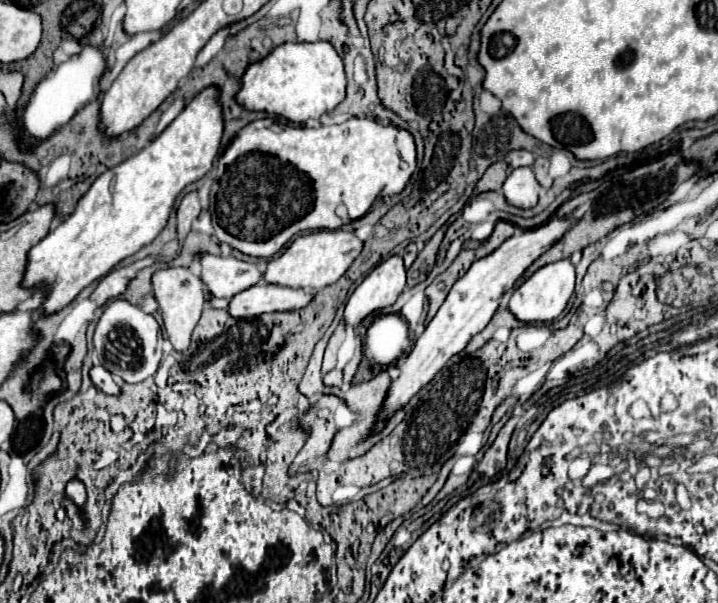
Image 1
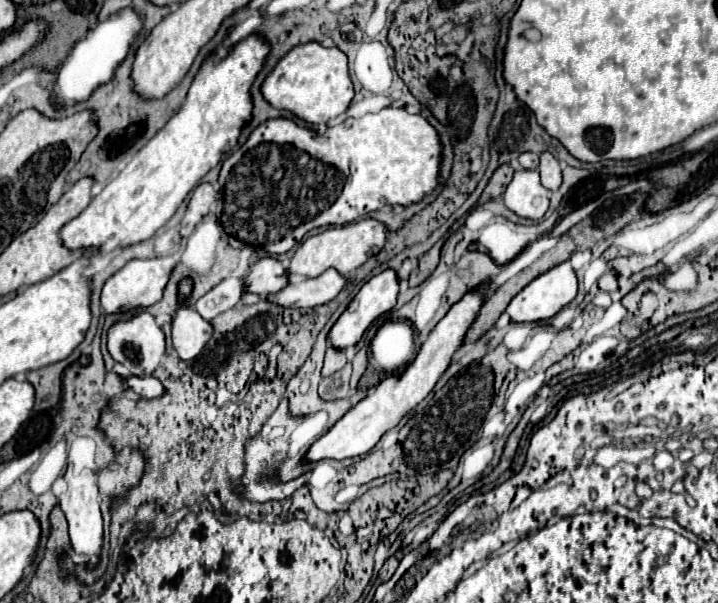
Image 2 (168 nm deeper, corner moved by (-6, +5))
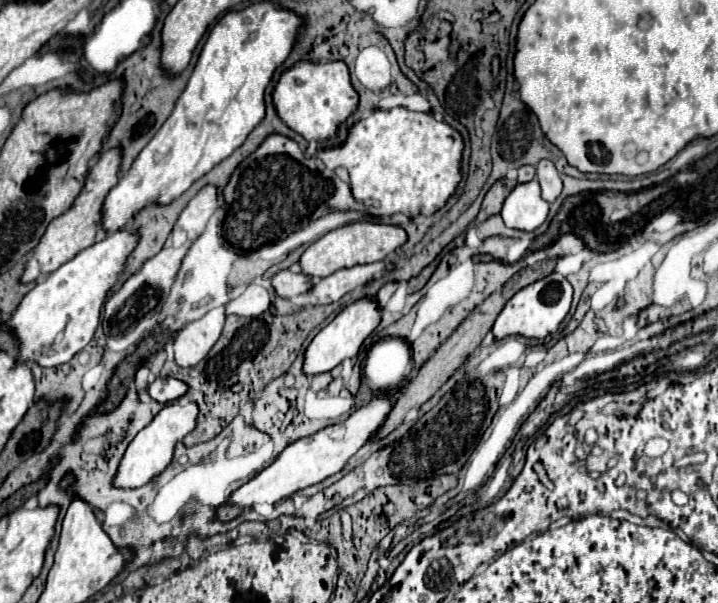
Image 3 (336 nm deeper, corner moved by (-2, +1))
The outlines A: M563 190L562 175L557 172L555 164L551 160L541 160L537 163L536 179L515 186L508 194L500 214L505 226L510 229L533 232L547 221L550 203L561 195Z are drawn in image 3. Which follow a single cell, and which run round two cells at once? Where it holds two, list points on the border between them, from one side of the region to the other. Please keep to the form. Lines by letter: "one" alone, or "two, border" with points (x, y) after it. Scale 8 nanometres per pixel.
A: two, border (535, 179), (539, 182), (540, 194), (549, 203)

